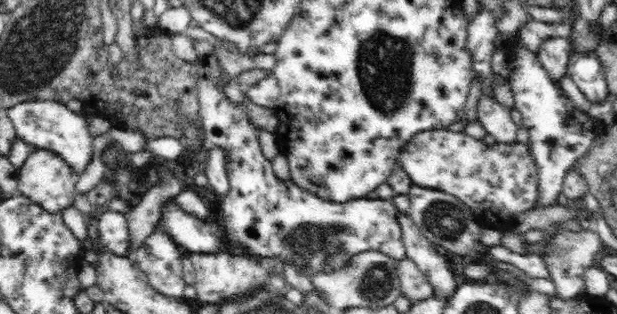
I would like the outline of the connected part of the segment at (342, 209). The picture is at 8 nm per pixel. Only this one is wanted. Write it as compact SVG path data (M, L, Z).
M194 40L194 47L196 47L196 60L193 61L195 68L198 68L198 78L195 79L195 92L198 93L199 100L199 114L198 120L200 124L200 130L202 131L204 138L204 149L213 149L213 148L222 148L228 153L228 164L226 164L226 173L228 173L228 182L230 185L229 191L225 194L224 198L219 202L220 208L222 209L222 216L224 216L224 235L226 235L226 244L228 244L227 249L232 250L233 246L240 246L244 250L244 254L250 255L250 257L256 258L270 258L276 256L280 258L280 262L283 261L283 264L288 261L296 265L298 273L305 274L306 269L310 269L310 274L306 274L308 278L311 277L312 273L326 273L330 272L325 268L324 259L332 253L339 253L342 249L352 256L353 254L358 254L367 250L378 251L379 253L386 254L397 261L405 259L405 246L402 242L402 231L399 225L398 219L398 209L392 203L391 200L386 199L369 199L367 197L357 198L356 200L350 200L344 203L328 202L326 199L318 198L316 194L310 192L309 190L302 190L298 188L292 181L291 178L288 180L280 180L275 177L274 171L271 168L271 161L266 160L266 157L262 154L262 149L260 149L259 144L259 134L255 129L255 126L248 120L247 114L245 113L245 108L243 108L243 103L232 103L229 101L228 97L223 93L224 88L227 86L228 82L231 82L228 79L227 75L220 70L220 65L218 65L218 57L214 55L214 46L206 40Z

